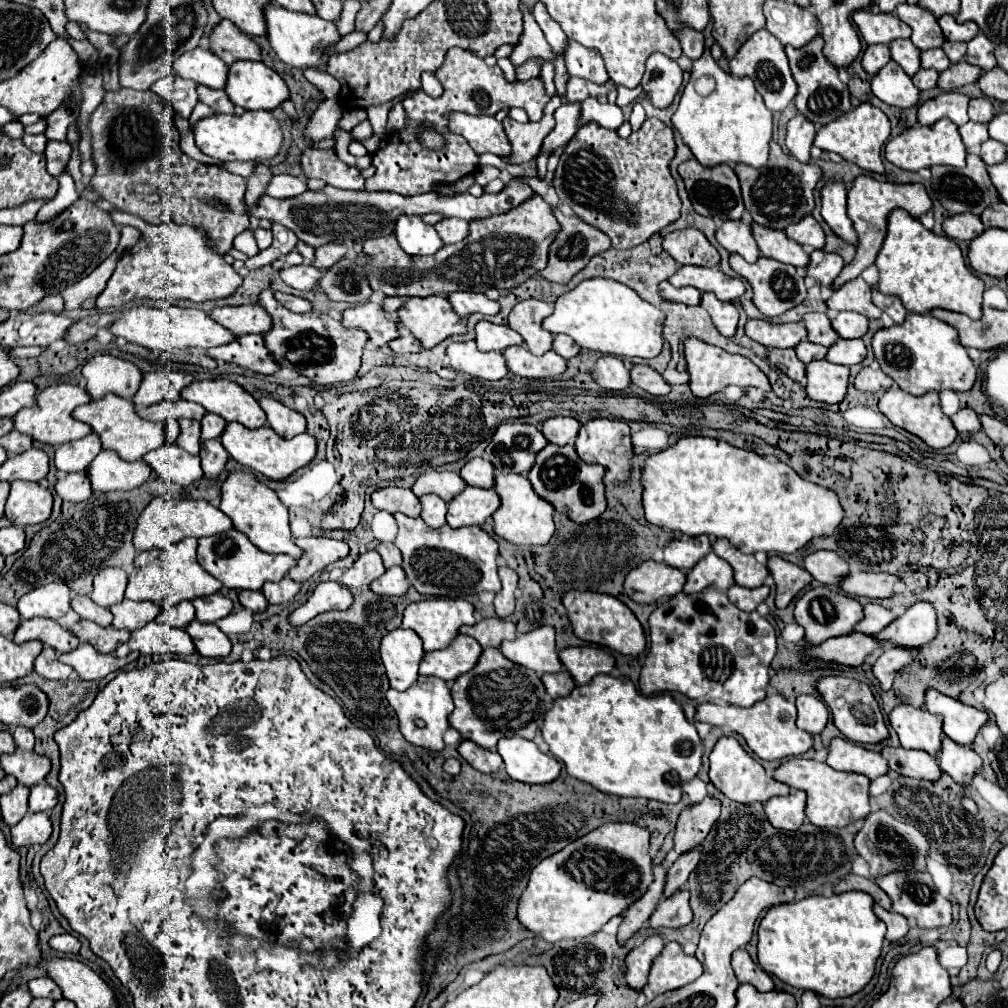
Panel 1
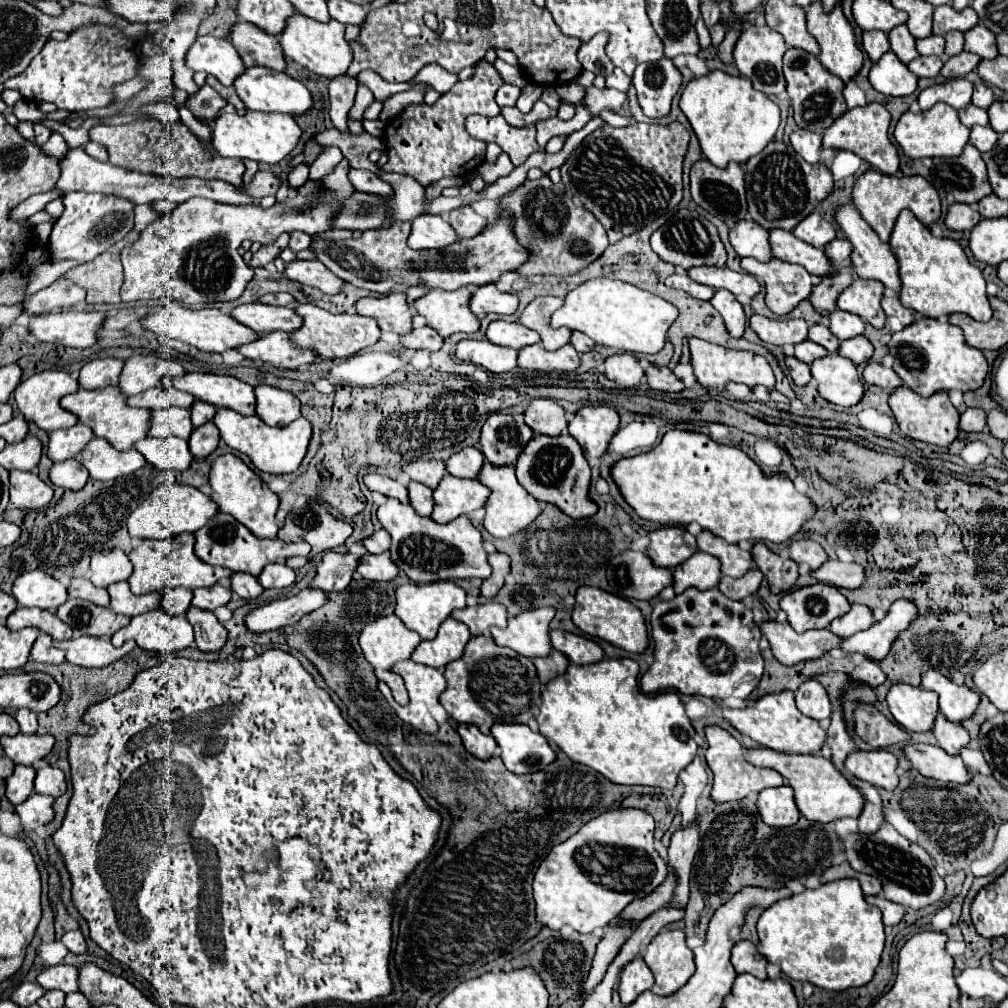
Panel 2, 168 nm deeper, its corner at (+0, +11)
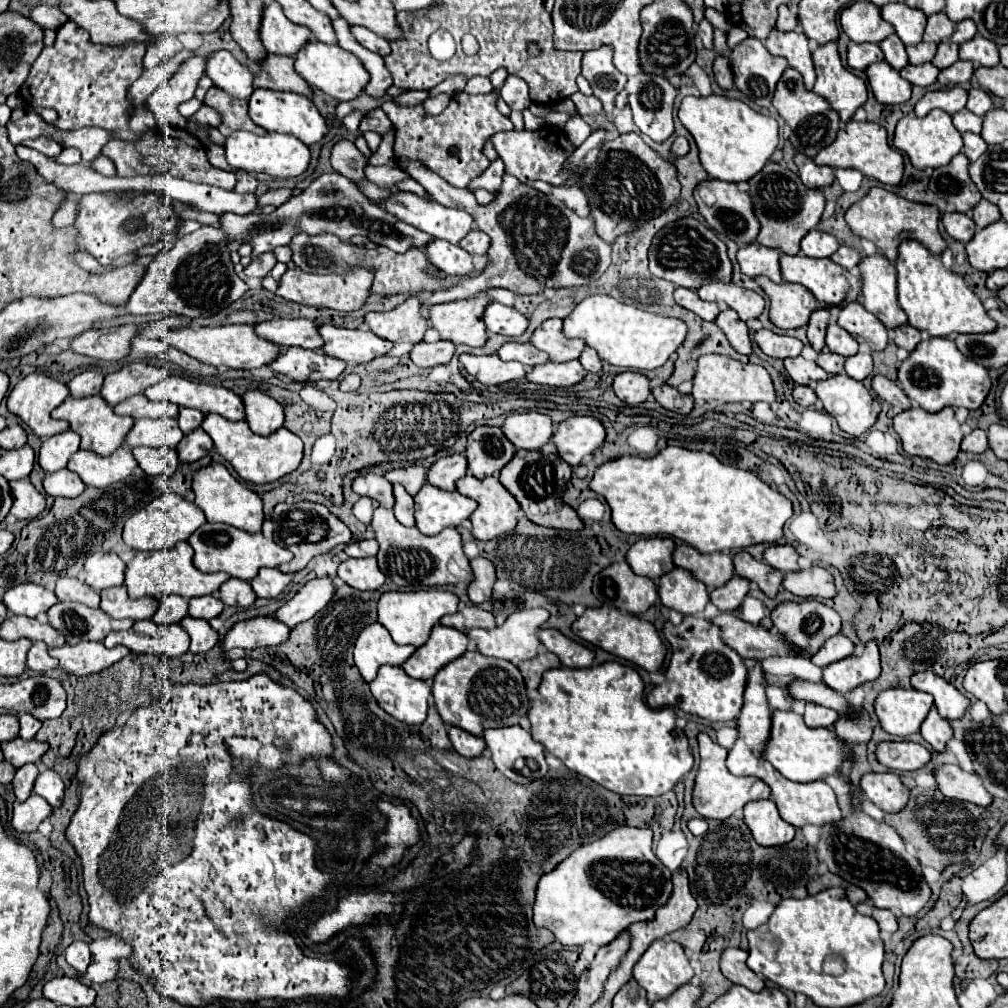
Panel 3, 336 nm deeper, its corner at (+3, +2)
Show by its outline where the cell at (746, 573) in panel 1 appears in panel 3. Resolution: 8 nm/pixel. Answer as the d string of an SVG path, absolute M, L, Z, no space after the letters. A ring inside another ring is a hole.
M678 542L676 550L674 550L674 564L690 570L708 588L724 586L734 576L734 564L732 564L730 556L726 556L722 552L702 554L684 542Z

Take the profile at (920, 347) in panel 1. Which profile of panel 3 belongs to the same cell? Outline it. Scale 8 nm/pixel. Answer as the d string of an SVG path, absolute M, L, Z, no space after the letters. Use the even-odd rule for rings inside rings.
M946 336L920 342L900 364L896 382L902 386L904 394L910 398L912 404L918 404L928 412L938 412L944 406L964 406L968 410L976 410L980 408L992 386L988 370L982 364L966 358L956 348L954 340Z

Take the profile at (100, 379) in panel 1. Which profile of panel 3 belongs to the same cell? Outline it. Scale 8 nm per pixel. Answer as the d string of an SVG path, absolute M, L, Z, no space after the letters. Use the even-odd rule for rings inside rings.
M86 370L86 372L78 374L78 376L74 376L70 380L68 388L70 388L70 396L74 396L74 398L86 398L86 396L100 394L102 384L104 384L104 374L94 372L94 370Z

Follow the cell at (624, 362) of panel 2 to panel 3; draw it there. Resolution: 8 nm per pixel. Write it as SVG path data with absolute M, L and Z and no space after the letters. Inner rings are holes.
M626 370L626 372L614 376L612 390L620 400L624 400L630 406L636 406L636 404L640 404L640 402L644 402L648 398L650 382L648 382L648 378L644 374Z

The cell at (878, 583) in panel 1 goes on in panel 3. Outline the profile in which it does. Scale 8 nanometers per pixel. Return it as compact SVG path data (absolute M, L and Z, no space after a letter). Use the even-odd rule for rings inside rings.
M812 566L808 570L786 574L782 586L800 598L834 598L836 596L834 576L822 566Z

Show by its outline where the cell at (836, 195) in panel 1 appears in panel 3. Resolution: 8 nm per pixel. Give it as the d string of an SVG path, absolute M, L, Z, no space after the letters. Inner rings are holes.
M872 254L864 256L856 268L862 282L862 306L874 312L886 328L906 324L906 314L898 304L894 264L882 254Z

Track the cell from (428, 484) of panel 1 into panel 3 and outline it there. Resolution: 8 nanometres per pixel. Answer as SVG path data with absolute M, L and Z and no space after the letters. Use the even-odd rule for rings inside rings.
M410 466L410 468L400 468L400 470L390 470L384 474L386 480L392 484L402 484L408 494L416 496L420 488L426 484L426 468L422 466Z

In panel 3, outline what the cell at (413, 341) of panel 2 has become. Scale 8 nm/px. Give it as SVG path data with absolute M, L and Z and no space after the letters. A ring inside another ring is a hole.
M438 340L438 342L432 342L432 344L428 344L428 342L414 344L410 358L420 368L432 368L432 366L450 362L452 354L454 354L454 344Z

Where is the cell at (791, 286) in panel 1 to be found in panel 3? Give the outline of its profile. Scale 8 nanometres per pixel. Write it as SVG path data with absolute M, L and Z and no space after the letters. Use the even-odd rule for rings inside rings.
M758 276L754 278L760 288L766 292L766 296L770 298L770 320L772 324L776 324L778 328L798 328L798 326L806 326L810 312L818 306L814 294L810 294L810 290L806 290L806 286L802 284L794 284L794 282L772 282L766 276Z

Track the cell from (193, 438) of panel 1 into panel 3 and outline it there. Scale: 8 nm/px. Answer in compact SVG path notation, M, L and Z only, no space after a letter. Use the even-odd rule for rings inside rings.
M158 418L158 420L136 420L128 432L128 446L166 446L176 448L182 440L182 430L176 418Z

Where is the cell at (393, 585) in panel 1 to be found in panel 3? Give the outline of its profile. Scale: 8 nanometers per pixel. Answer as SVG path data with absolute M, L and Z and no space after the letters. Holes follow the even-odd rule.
M348 558L340 564L338 576L356 590L378 590L386 580L374 558Z

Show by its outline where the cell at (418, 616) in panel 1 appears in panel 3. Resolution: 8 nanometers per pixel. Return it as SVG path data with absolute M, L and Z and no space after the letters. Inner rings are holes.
M418 590L418 592L386 592L378 600L378 622L390 632L396 644L412 644L420 648L428 642L432 628L442 616L458 610L458 596L448 590Z

